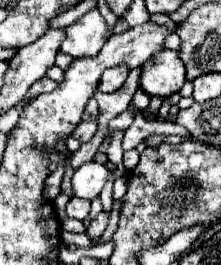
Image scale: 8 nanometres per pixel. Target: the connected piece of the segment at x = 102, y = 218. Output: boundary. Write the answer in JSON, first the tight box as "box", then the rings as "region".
{"box":[86,213,108,243],"region":[[[100,213],[100,215],[98,215],[96,219],[92,219],[92,223],[88,225],[86,235],[88,235],[94,243],[98,243],[98,241],[102,239],[102,233],[104,233],[106,225],[108,225],[108,215],[106,215],[106,213]]]}

